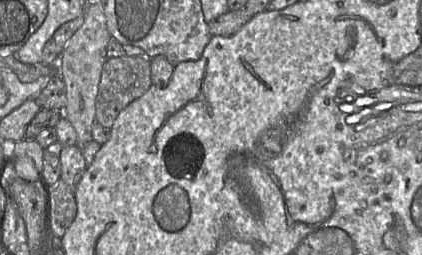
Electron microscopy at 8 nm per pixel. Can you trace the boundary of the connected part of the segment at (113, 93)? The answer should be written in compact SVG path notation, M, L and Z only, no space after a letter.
M120 56L106 60L95 102L95 119L103 127L111 129L118 114L131 102L141 97L152 85L151 58Z

